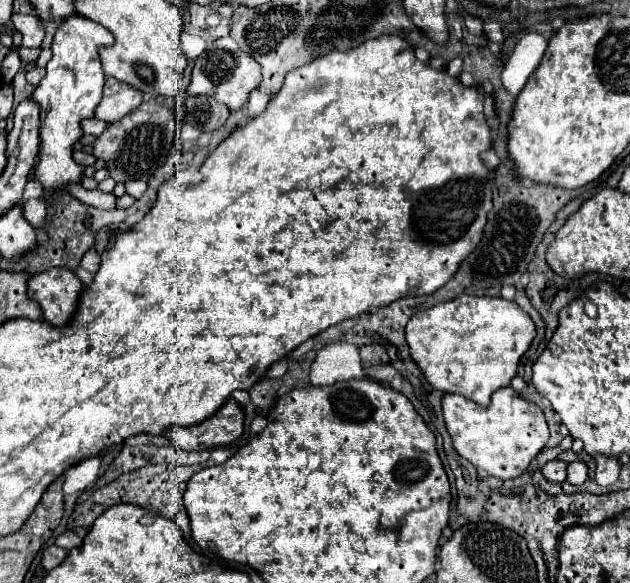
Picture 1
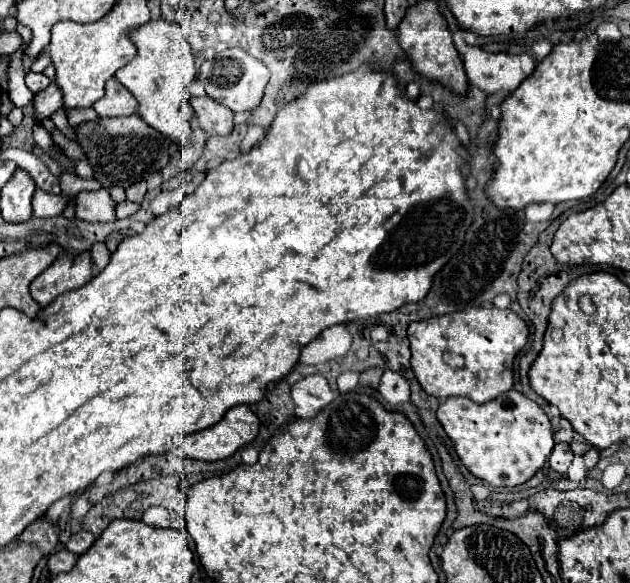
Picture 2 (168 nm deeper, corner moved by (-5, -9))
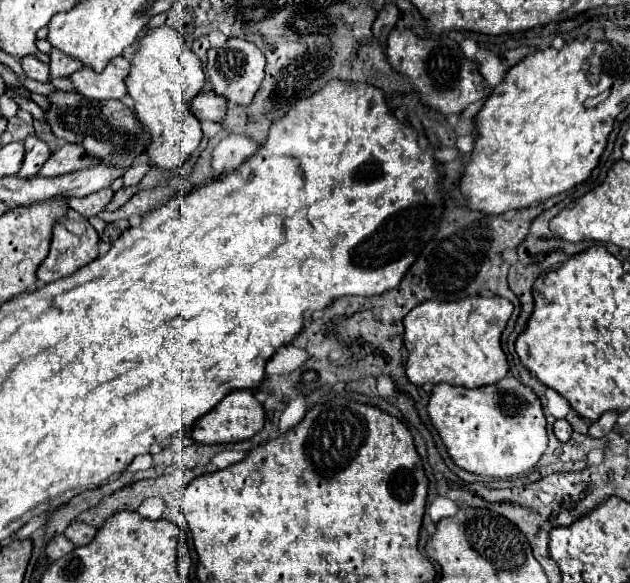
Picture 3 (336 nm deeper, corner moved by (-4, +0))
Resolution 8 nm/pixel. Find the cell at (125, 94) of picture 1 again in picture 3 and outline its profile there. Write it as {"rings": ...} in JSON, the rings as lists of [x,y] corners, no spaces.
{"rings":[[[118,56],[108,62],[104,72],[96,74],[90,68],[80,68],[72,74],[72,84],[76,90],[94,100],[122,100],[126,96],[124,78],[128,74],[128,60]]]}

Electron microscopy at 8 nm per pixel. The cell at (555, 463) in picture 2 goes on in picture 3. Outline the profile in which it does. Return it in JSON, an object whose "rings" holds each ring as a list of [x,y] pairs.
{"rings":[[[556,420],[554,422],[554,436],[564,444],[572,438],[572,426],[566,420]]]}

